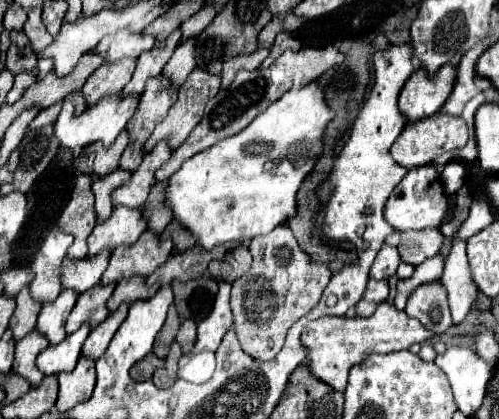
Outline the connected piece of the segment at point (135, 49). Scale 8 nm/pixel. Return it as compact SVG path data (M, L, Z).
M119 30L115 36L103 38L93 54L103 58L103 64L115 64L123 58L133 58L137 60L141 54L149 52L155 46L153 36L143 36L143 34L131 34L127 30Z

